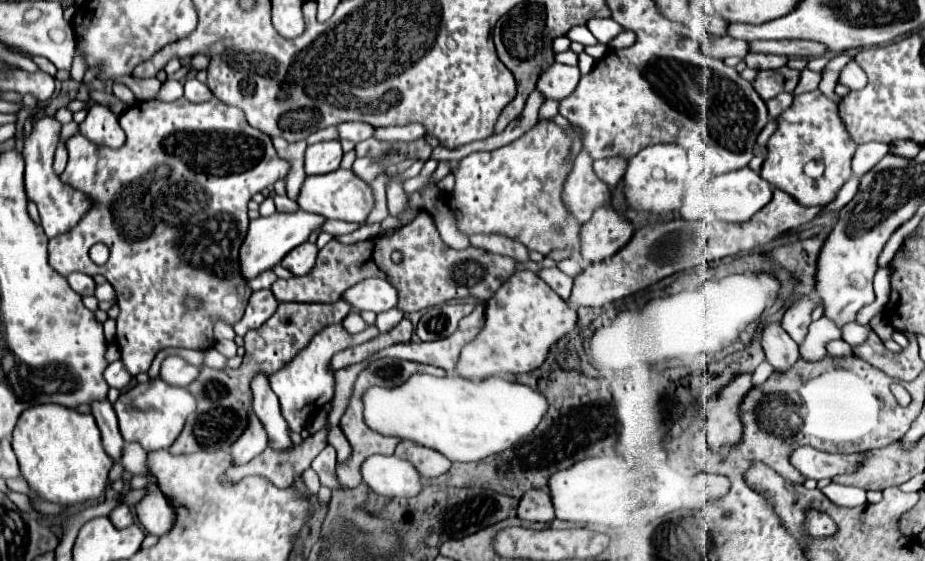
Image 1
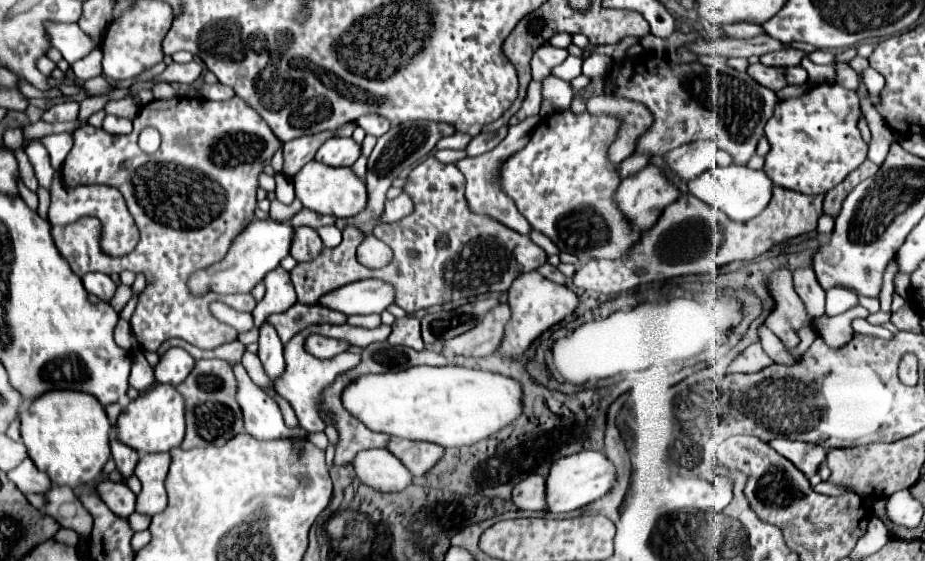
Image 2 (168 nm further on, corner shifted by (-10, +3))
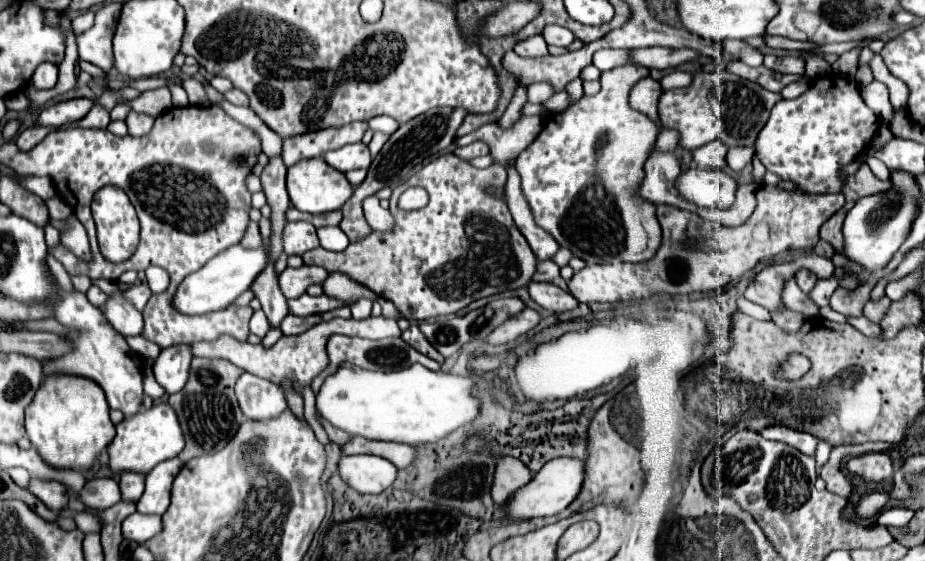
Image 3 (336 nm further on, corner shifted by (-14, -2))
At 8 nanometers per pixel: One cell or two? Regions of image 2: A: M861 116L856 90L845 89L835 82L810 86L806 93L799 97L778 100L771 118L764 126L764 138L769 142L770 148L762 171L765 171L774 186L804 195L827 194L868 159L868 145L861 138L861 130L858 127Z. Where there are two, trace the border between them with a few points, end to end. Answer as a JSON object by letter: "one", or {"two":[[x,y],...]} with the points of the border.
{"A":"one"}

